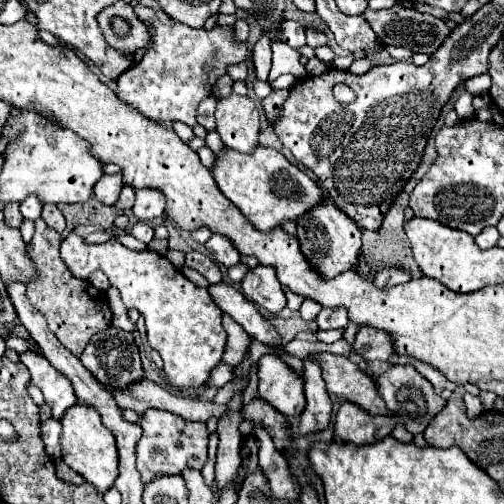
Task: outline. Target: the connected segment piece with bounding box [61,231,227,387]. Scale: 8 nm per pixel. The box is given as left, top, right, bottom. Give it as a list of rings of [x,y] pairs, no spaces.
[[[71,231],[63,243],[61,243],[61,259],[65,261],[67,269],[77,277],[77,279],[89,279],[93,271],[103,271],[113,287],[121,291],[123,305],[127,309],[137,309],[147,327],[147,341],[153,349],[157,349],[163,357],[163,371],[169,377],[169,381],[177,387],[199,387],[209,379],[211,369],[215,369],[221,363],[221,355],[225,349],[227,333],[223,331],[221,325],[221,309],[213,303],[209,297],[207,289],[193,285],[183,273],[169,263],[165,255],[159,255],[155,251],[131,251],[123,247],[117,239],[111,239],[107,243],[87,243],[83,237],[79,237],[75,231]]]

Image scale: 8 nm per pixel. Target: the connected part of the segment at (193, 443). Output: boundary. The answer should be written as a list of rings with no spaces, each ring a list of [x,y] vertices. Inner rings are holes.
[[[147,409],[139,415],[139,425],[143,429],[143,437],[137,443],[137,469],[143,483],[151,483],[151,479],[159,479],[163,475],[181,475],[185,469],[201,471],[207,463],[209,435],[205,423],[179,419],[179,415],[171,415],[163,409]]]

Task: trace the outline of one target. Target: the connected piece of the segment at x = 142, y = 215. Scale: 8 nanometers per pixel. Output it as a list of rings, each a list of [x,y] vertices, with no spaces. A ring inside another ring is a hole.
[[[137,189],[137,199],[135,199],[135,205],[133,205],[133,213],[135,213],[135,217],[149,221],[149,219],[161,217],[165,213],[165,205],[167,205],[167,199],[161,191]]]

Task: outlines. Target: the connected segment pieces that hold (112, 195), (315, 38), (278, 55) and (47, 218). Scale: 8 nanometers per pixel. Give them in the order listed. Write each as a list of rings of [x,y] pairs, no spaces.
[[[103,175],[95,185],[95,197],[103,205],[115,205],[119,201],[121,189],[123,189],[121,175]]]
[[[307,27],[307,29],[305,29],[305,33],[307,33],[307,45],[309,45],[309,47],[317,49],[317,47],[327,45],[327,35],[325,35],[323,31],[313,29],[313,27]]]
[[[281,42],[271,44],[272,66],[269,74],[270,80],[275,80],[283,74],[292,74],[300,79],[307,75],[306,67],[300,63],[300,53],[289,45]]]
[[[45,203],[45,207],[43,207],[43,221],[55,231],[63,231],[65,229],[65,217],[57,209],[57,205],[53,205],[53,203]]]

